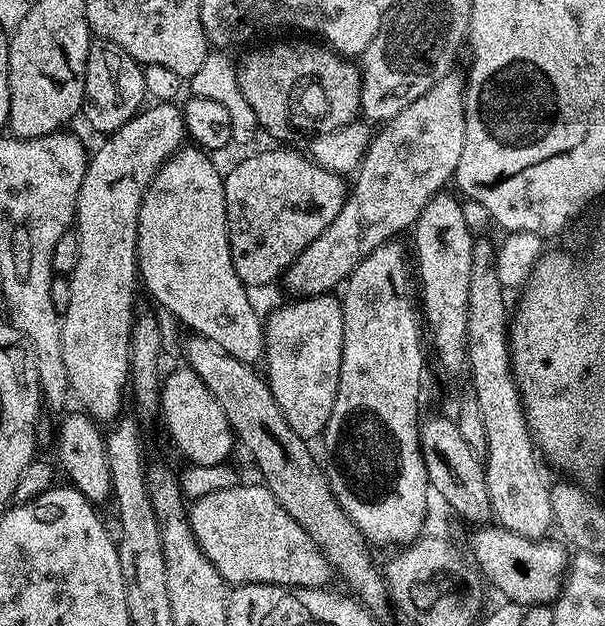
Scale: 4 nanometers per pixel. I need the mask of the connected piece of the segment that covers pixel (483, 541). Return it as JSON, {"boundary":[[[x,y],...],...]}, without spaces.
{"boundary":[[[482,524],[472,531],[469,541],[472,562],[486,584],[499,591],[506,602],[522,607],[546,606],[560,595],[571,558],[564,546],[547,543],[545,539],[521,537],[498,525]]]}

